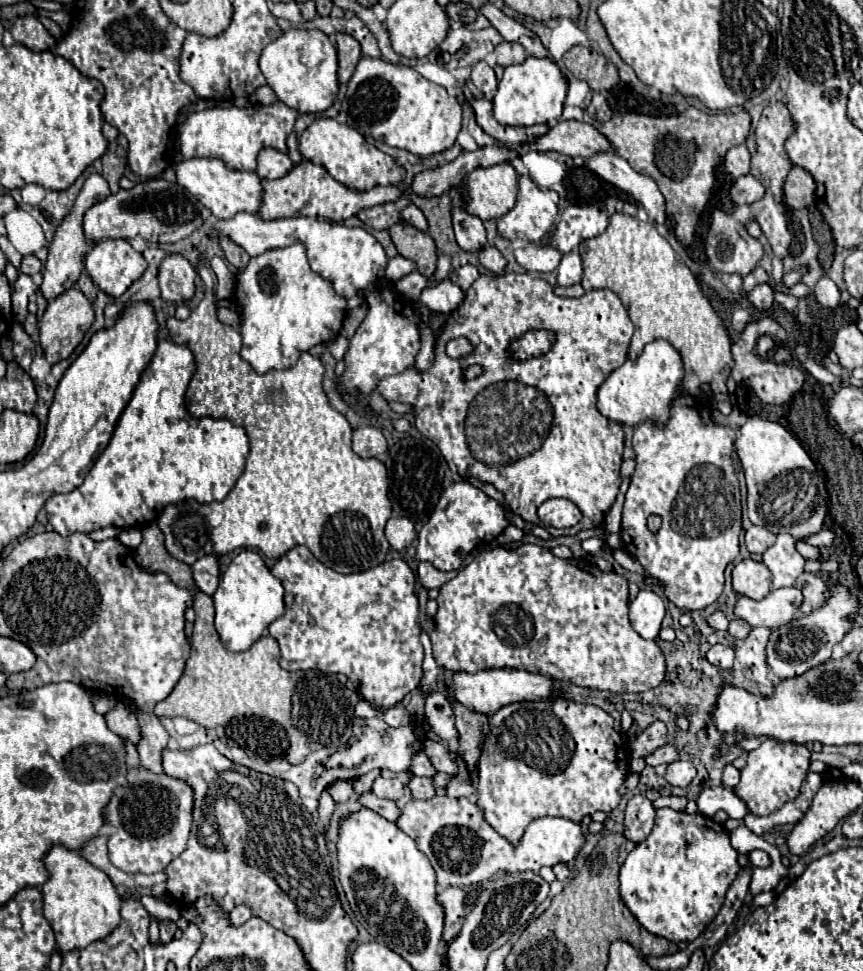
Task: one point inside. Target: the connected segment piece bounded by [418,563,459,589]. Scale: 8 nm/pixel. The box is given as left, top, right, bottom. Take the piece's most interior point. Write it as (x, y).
(430, 576)

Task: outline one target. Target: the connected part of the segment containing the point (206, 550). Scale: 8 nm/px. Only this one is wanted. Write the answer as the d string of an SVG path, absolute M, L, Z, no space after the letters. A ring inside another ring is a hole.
M206 291L206 297L188 319L178 321L176 317L170 317L168 333L170 341L186 345L196 361L196 371L186 391L188 413L192 417L228 419L234 425L244 427L250 439L250 455L242 477L222 503L200 505L190 501L168 505L160 513L158 527L164 533L166 551L174 559L192 565L204 555L226 555L238 547L256 547L266 557L278 559L288 549L306 545L318 561L338 573L360 573L384 563L390 549L384 537L384 525L392 515L386 467L378 459L362 459L352 451L352 427L344 415L328 405L322 391L324 365L320 359L302 353L298 363L290 369L270 371L268 375L254 373L252 367L240 359L240 333L230 325L220 323L216 317L214 291Z

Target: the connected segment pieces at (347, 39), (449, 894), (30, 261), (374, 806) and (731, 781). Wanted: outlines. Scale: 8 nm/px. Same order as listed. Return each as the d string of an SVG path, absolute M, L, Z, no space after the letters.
M336 33L336 51L338 51L338 81L348 83L356 63L362 57L360 43L356 43L356 39L352 39L350 35Z
M450 887L444 893L440 893L436 899L444 907L444 933L442 933L442 941L450 943L460 933L462 923L466 919L466 913L464 913L464 891Z
M26 255L26 257L22 259L20 271L26 273L26 275L30 275L30 277L38 277L40 271L42 271L42 263L40 263L34 255Z
M372 791L370 793L364 793L360 795L360 803L372 811L376 811L378 815L386 817L388 821L396 821L400 817L400 807L394 803L394 801L388 801L388 799L380 799L376 797Z
M726 765L724 773L722 773L722 783L726 787L736 787L738 781L740 781L740 771L734 765Z

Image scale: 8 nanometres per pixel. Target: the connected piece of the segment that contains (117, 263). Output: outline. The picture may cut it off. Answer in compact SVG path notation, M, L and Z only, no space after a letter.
M126 239L94 243L84 265L92 281L112 297L120 297L146 271L146 259Z

